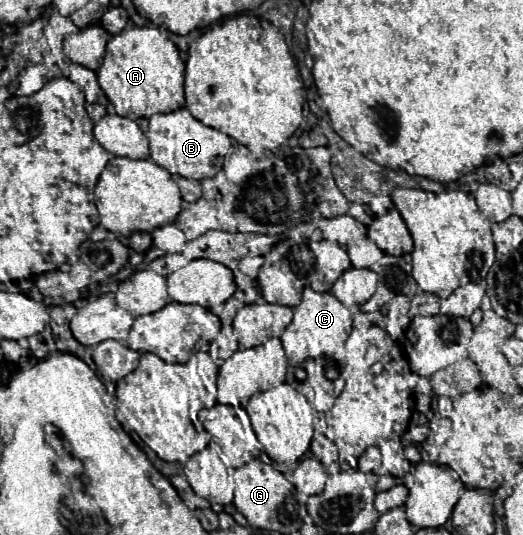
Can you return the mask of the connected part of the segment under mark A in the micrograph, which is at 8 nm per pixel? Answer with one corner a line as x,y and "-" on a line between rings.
126,26
122,32
114,34
108,40
108,52
102,68
98,70
98,82
112,108
120,116
128,116
132,120
150,118
156,112
170,112
184,106
184,62
180,58
180,50
156,26

